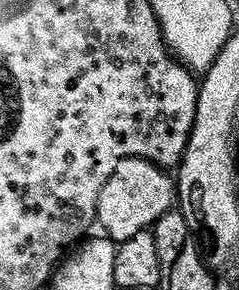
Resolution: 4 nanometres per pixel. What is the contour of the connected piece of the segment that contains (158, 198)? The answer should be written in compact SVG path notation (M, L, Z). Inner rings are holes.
M126 157L117 163L103 185L101 194L102 232L116 243L127 243L138 235L142 229L149 230L167 212L174 210L176 182L172 174L144 157Z

